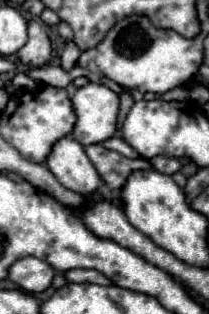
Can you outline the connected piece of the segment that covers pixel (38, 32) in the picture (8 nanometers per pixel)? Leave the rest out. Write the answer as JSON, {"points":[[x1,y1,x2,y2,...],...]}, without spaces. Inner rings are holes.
{"points":[[33,18,29,22,29,40,17,52,17,56,29,68,43,66,49,60,49,56,51,56,51,42,49,42,47,32,43,30,43,22,41,20]]}

